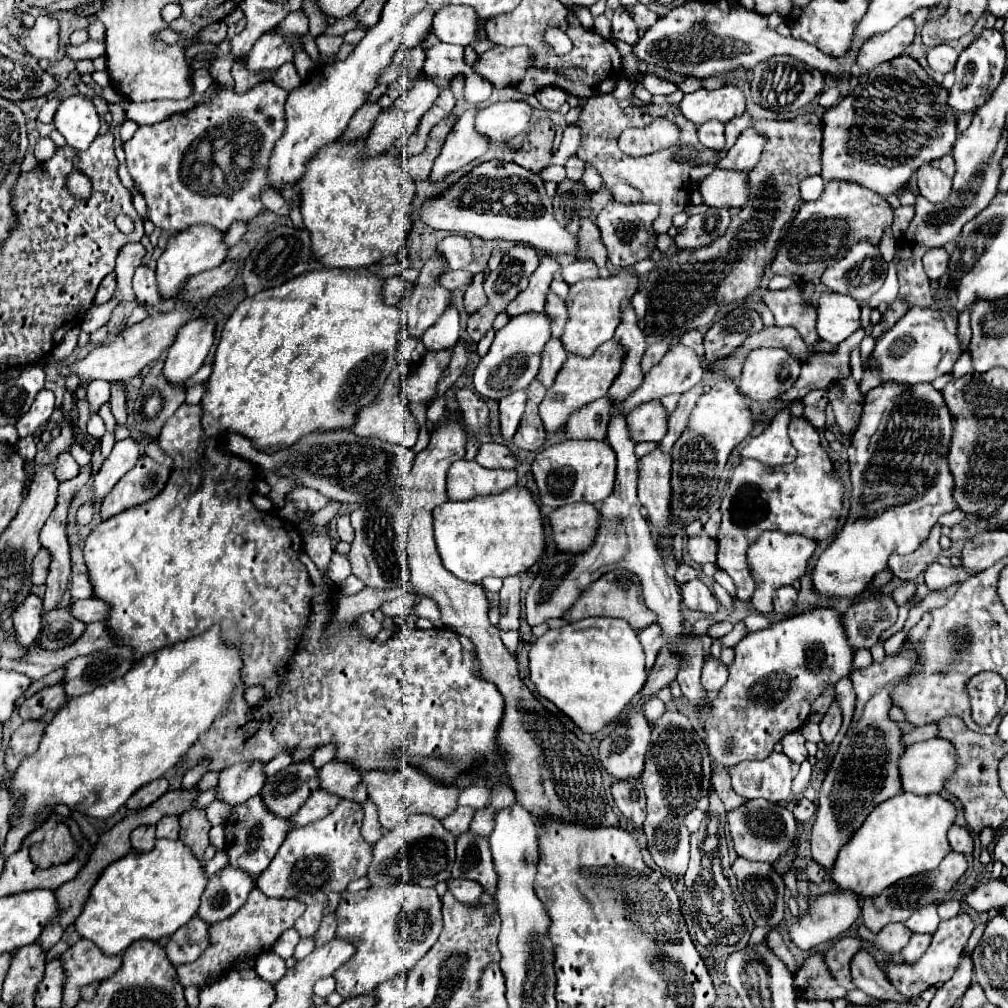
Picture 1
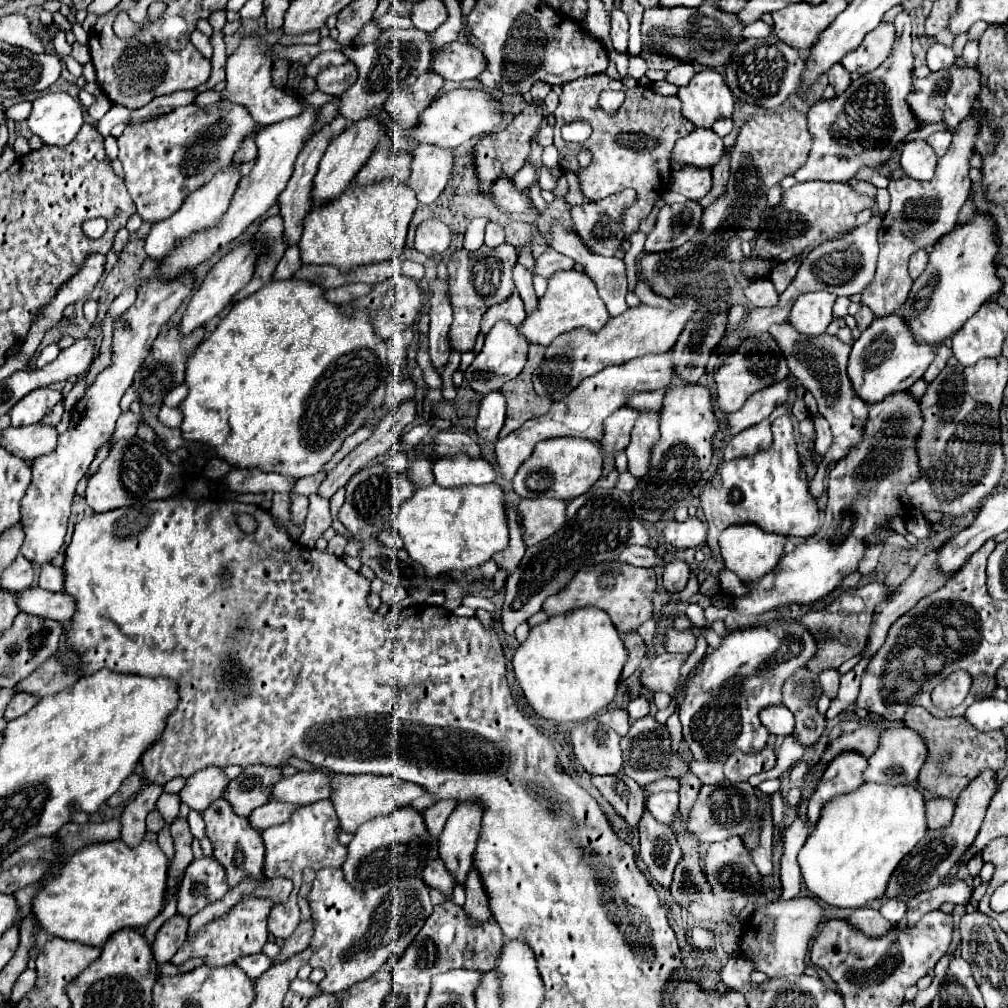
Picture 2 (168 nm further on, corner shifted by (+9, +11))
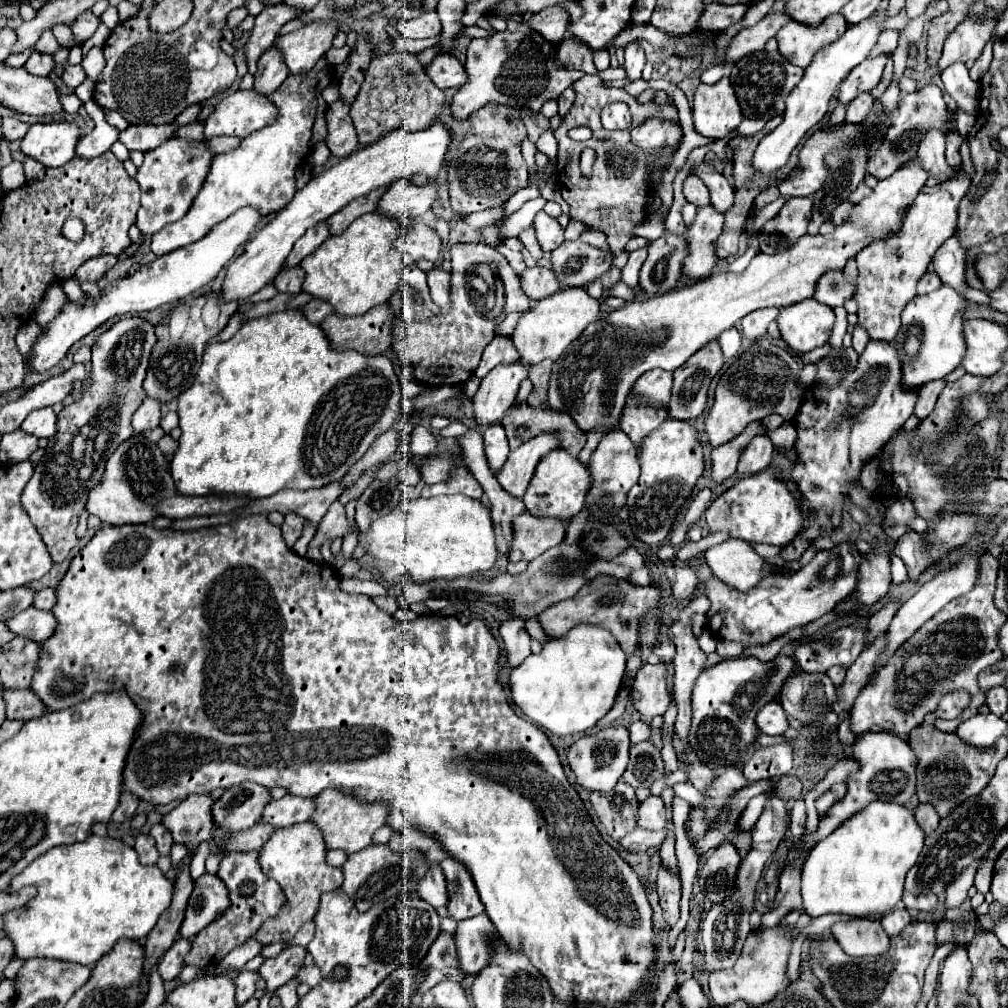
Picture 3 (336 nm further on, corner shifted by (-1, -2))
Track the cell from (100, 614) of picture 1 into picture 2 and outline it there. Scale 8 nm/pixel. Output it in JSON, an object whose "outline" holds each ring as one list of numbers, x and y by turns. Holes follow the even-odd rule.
{"outline":[[27,588,17,594,17,608,29,616,43,616,49,620,65,622,75,612,71,596,63,592,47,592,43,588]]}

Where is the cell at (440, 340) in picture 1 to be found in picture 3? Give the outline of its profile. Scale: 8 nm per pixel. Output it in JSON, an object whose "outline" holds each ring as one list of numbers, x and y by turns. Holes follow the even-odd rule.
{"outline":[[533,199,527,201,519,211,515,211,507,220,500,225,500,234,502,237,517,237,522,231,533,225,533,217,543,209,545,199]]}

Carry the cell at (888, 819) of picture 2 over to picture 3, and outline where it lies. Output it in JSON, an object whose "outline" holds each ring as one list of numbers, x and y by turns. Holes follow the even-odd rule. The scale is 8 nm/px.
{"outline":[[891,801,869,803,809,853,801,881,805,913,811,917,825,913,863,917,893,911,903,897,905,875,915,865,923,845,925,831,917,823,913,809]]}

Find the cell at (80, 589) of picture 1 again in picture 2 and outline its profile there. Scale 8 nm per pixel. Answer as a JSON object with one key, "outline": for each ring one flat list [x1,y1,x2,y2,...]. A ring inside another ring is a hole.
{"outline":[[45,564,39,578,37,578,39,588,49,590,49,592,61,592,63,590,63,570,55,568,53,564]]}

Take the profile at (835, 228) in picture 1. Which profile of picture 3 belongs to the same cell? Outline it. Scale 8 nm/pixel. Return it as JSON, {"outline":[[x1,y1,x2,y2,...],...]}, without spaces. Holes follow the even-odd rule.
{"outline":[[809,197,787,199,787,203,781,207,779,215,775,215,771,221,767,221,763,231,783,235,785,241,783,241,783,247,779,247,779,249,789,249,795,241,799,241,801,235,807,233,811,213,813,213,813,201]]}

